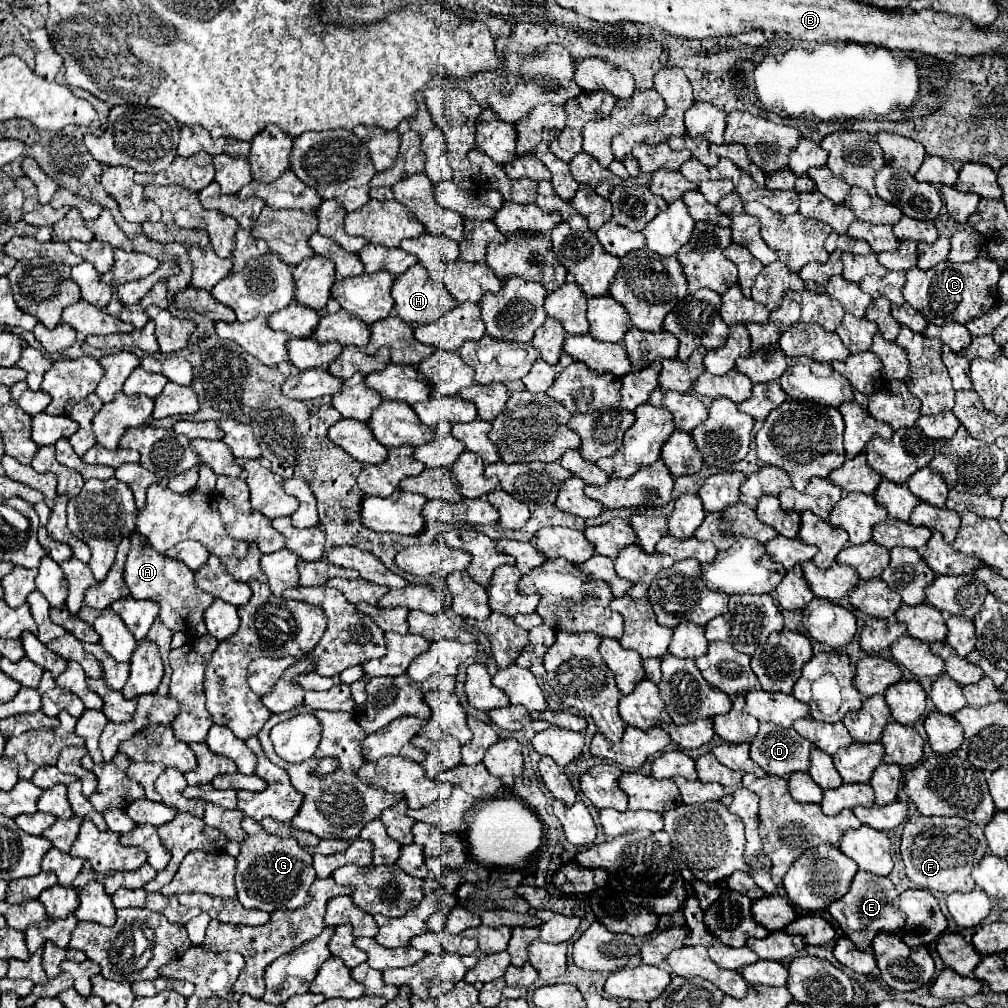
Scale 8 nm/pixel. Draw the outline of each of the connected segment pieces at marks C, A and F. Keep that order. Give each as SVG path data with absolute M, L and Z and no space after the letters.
M979 256L975 258L975 262L967 262L967 264L955 264L943 260L931 270L919 270L919 268L907 270L903 296L907 304L923 312L923 316L931 324L943 324L943 322L967 324L971 318L983 316L997 302L999 276L1001 276L999 264L987 256Z
M141 534L131 536L131 550L125 562L125 582L133 594L133 598L155 598L161 606L159 618L165 626L169 626L173 632L181 630L187 632L197 626L197 622L203 620L205 610L211 606L213 596L205 594L195 586L193 572L181 562L167 554L161 554L151 548L147 538Z
M919 814L909 818L903 828L901 858L905 862L907 878L929 892L971 892L975 888L971 872L987 852L989 846L983 828L957 816L939 818Z

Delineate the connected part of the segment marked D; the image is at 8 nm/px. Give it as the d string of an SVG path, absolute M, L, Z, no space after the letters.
M763 722L751 740L751 760L767 774L789 778L793 772L809 770L811 742L799 736L793 728Z

